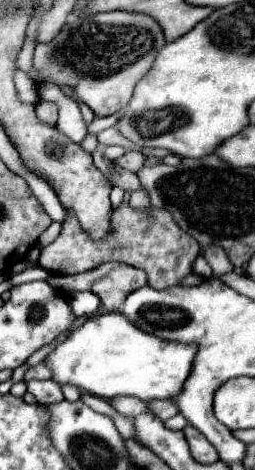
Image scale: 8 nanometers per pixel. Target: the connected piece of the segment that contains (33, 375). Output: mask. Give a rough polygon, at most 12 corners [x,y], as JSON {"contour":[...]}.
{"contour":[[41,363],[27,369],[25,383],[33,379],[49,379],[49,369]]}

